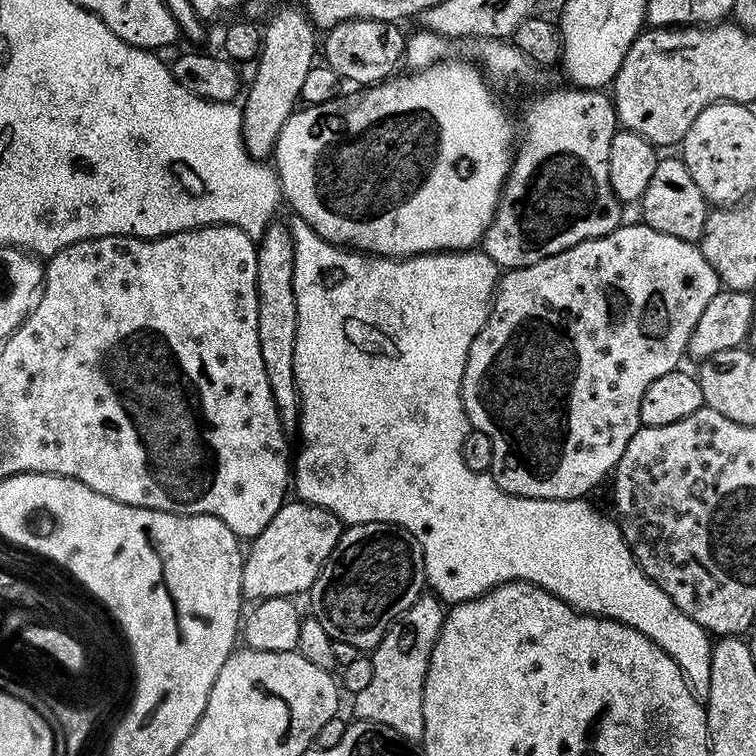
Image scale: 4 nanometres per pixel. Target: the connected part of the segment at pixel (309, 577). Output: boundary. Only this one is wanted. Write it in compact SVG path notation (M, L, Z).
M303 502L285 503L284 509L262 530L262 534L251 541L244 557L244 571L240 574L240 586L243 599L256 600L282 600L296 598L299 592L311 593L316 586L316 580L320 576L320 570L324 567L325 560L334 550L334 546L340 540L342 531L341 521L337 520L331 512L317 510Z

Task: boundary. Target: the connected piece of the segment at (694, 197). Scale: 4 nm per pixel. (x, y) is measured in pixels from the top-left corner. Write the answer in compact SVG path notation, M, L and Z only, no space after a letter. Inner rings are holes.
M661 159L650 184L638 200L644 216L643 223L662 234L670 234L674 238L699 241L704 234L704 227L710 215L710 207L702 190L698 190L698 182L690 174L683 159Z

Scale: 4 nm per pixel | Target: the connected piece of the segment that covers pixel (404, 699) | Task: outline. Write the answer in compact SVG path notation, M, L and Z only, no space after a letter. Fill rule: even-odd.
M428 582L423 588L414 586L409 589L412 606L391 626L376 656L371 657L375 674L370 682L370 690L354 697L356 712L362 719L380 728L389 728L393 737L401 736L404 740L416 742L424 739L425 682L428 680L433 650L440 640L446 619L445 605L439 599L442 592L429 584L438 582Z

